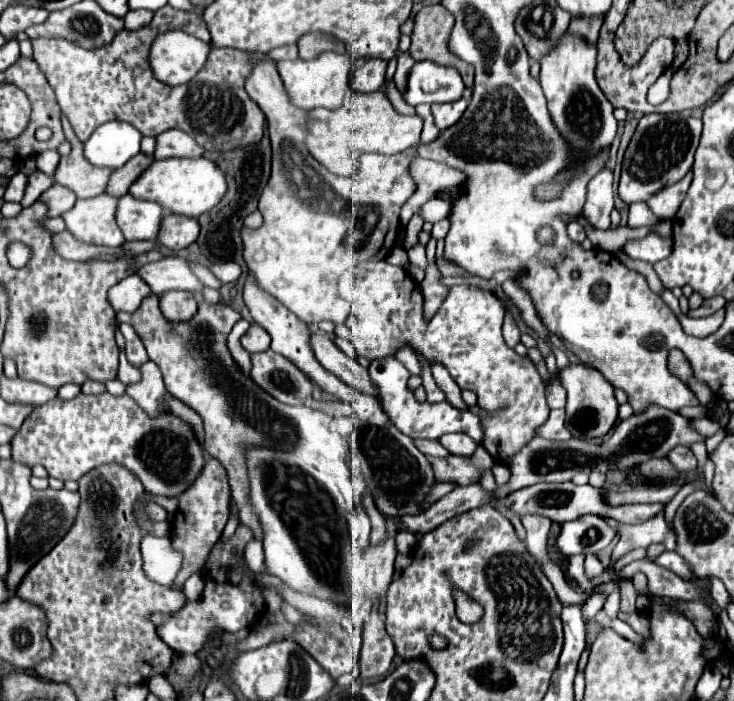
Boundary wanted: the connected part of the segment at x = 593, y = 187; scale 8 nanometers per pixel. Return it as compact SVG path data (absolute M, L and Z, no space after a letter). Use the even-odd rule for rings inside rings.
M604 167L588 183L584 217L598 229L610 229L610 211L614 209L614 191L612 191L612 169Z

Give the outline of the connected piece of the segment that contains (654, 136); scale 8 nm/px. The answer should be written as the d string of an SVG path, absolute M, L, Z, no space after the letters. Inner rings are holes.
M686 113L644 115L636 127L636 133L622 161L622 177L618 185L620 199L628 205L638 201L648 201L654 193L678 183L692 169L700 133L702 133L702 121Z

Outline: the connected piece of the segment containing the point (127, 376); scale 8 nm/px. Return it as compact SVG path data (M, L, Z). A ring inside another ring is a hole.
M120 351L120 369L118 369L118 377L124 381L124 383L130 383L130 381L136 381L140 377L140 373L128 363L124 351Z

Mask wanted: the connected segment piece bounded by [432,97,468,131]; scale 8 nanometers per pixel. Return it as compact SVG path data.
M464 97L458 101L452 101L450 105L432 105L432 115L434 115L436 127L442 131L442 129L454 125L462 117L466 107L468 107L468 101Z

